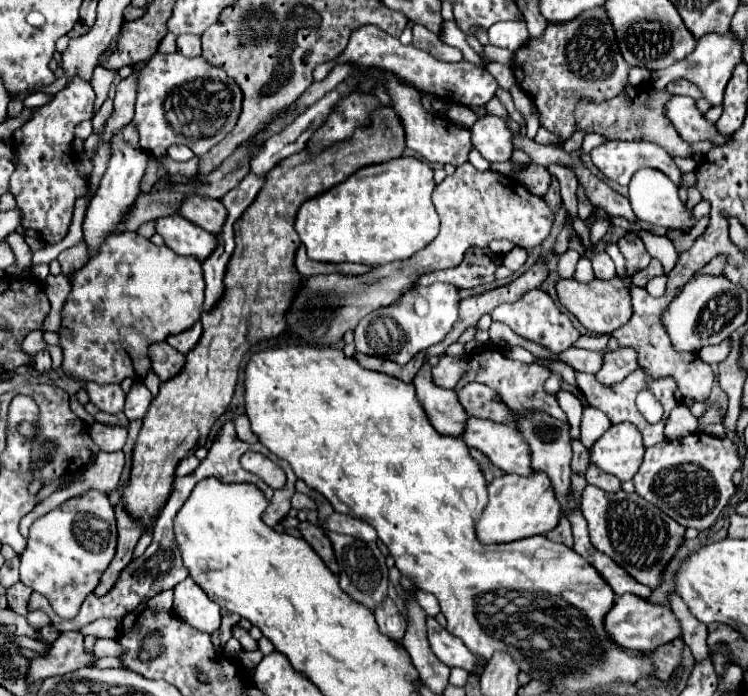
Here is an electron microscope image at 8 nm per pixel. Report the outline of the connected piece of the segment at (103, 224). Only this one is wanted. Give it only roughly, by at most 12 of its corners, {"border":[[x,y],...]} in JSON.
{"border":[[133,122],[111,138],[109,168],[83,234],[89,256],[133,206],[149,156]]}

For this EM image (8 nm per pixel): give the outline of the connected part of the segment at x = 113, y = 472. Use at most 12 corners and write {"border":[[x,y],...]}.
{"border":[[100,450],[67,488],[45,498],[21,520],[29,534],[35,518],[91,490],[115,490],[125,456]]}

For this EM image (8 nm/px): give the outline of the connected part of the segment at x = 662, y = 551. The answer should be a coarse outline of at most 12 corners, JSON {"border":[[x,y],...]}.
{"border":[[585,486],[593,546],[657,588],[685,526],[623,490]]}

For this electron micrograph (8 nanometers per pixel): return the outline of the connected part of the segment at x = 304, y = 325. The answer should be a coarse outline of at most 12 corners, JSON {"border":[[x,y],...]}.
{"border":[[461,164],[433,192],[435,240],[365,276],[311,276],[287,314],[335,344],[455,268],[471,246],[535,248],[555,214],[519,180]]}

